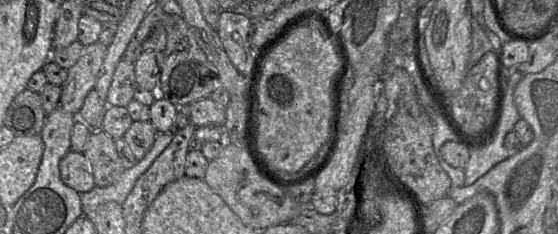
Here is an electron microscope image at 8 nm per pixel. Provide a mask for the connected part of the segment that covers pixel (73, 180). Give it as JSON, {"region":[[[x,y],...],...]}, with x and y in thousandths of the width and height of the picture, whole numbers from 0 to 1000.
{"region":[[[122,645],[106,697],[106,731],[111,778],[140,825],[170,799],[156,675],[145,650]]]}

